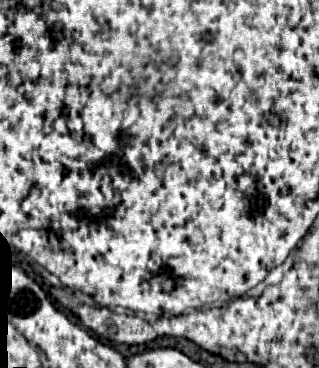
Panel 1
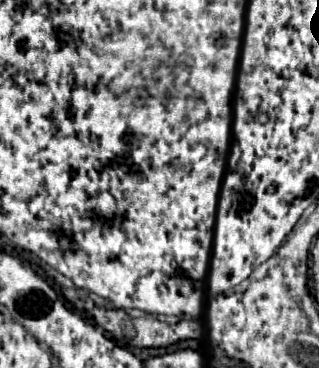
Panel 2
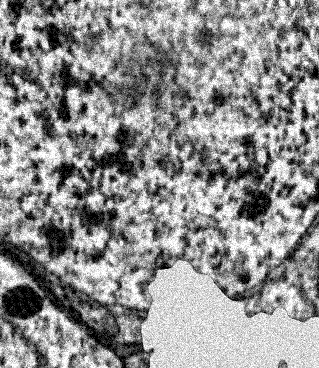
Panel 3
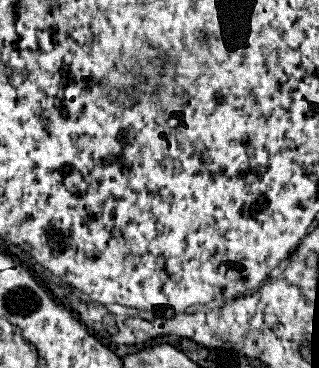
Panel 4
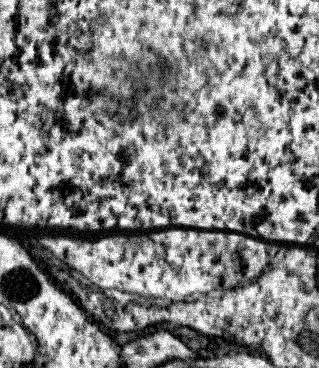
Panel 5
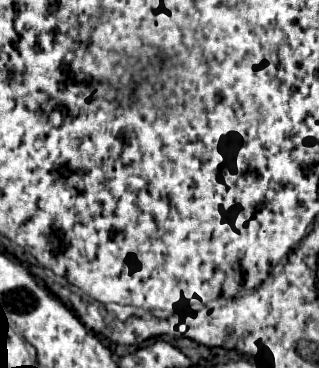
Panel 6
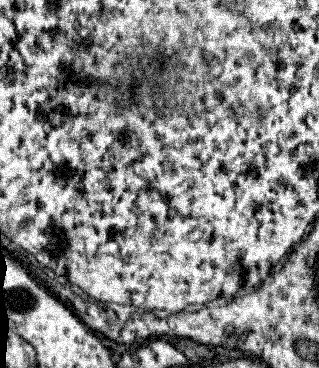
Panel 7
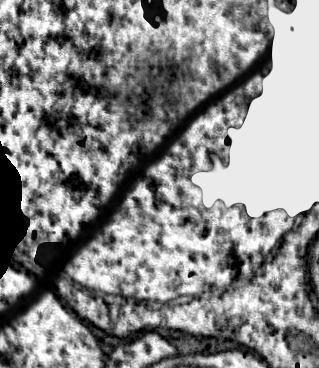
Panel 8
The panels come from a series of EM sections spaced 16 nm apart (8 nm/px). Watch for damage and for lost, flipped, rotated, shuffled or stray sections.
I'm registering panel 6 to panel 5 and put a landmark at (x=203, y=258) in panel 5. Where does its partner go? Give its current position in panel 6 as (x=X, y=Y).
(x=203, y=267)

